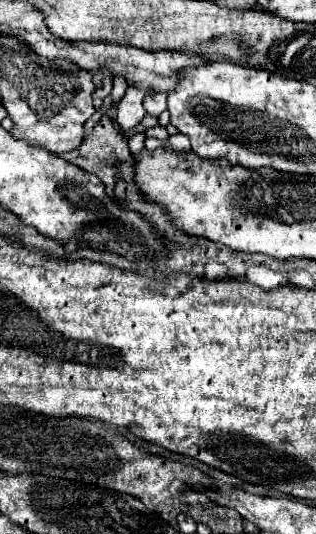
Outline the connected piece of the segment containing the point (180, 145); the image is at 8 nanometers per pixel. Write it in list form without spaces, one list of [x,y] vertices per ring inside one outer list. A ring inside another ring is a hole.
[[[181,133],[167,137],[167,139],[163,141],[163,145],[161,145],[161,147],[163,147],[163,149],[173,149],[175,153],[191,153],[189,139],[187,139],[185,135],[181,135]]]

